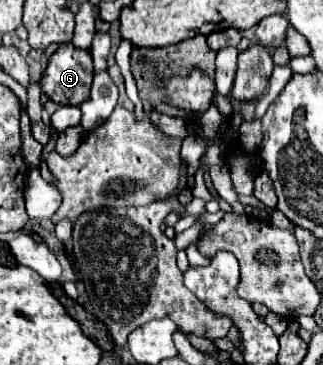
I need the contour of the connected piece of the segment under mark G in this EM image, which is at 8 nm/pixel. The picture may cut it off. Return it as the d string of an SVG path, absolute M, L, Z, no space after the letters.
M71 43L61 45L41 73L41 93L59 105L81 105L89 99L93 63L89 51L79 51Z

